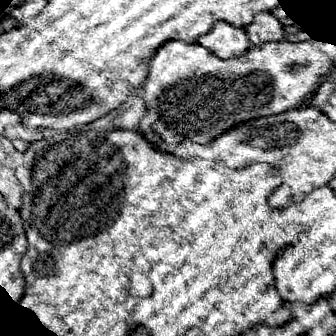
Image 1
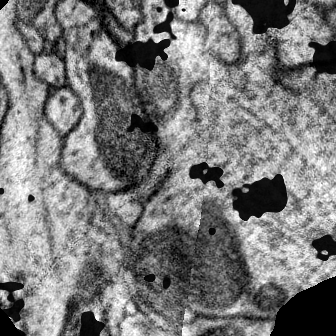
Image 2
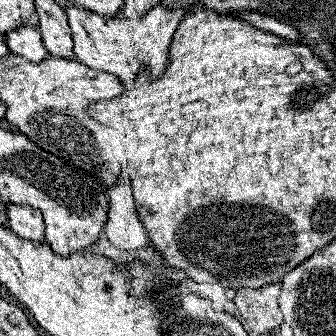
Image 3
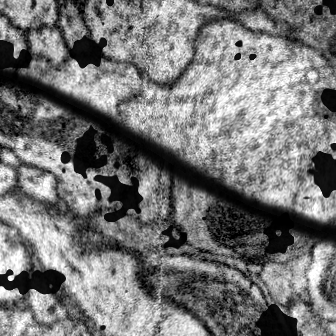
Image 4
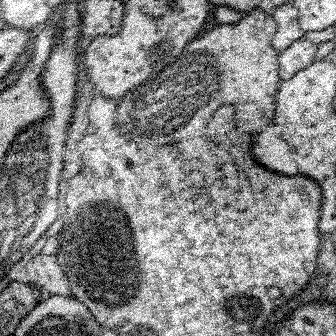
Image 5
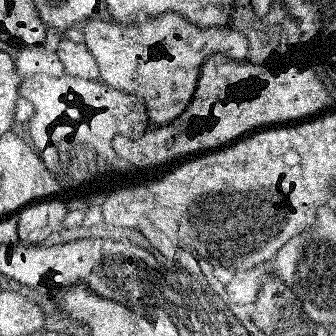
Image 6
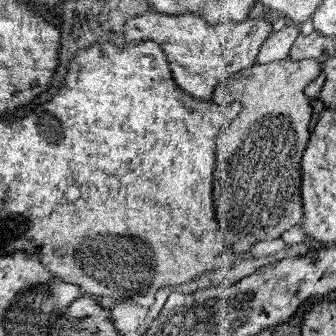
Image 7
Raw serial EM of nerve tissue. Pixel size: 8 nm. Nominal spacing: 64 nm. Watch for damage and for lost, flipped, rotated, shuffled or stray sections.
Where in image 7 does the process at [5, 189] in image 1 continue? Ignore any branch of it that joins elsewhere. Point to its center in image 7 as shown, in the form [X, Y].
[127, 315]

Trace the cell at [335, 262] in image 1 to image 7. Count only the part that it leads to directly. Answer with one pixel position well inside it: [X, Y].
[204, 55]

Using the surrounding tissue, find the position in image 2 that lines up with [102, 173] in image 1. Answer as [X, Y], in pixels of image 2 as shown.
[176, 246]

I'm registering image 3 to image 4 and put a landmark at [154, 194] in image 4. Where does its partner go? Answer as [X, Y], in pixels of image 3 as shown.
[120, 223]

